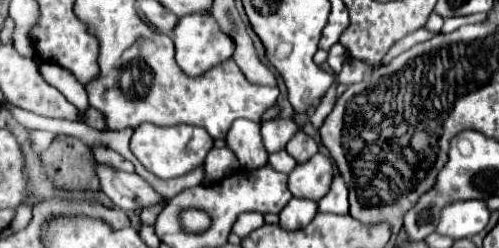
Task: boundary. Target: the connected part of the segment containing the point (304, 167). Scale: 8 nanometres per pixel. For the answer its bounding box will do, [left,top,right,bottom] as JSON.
[288,153,334,201]

